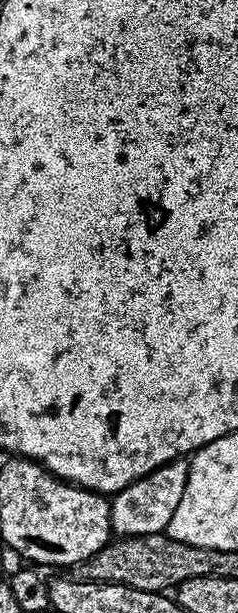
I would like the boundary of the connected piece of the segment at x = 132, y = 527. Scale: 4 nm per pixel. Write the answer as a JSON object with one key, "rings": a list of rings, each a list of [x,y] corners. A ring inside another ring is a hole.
{"rings":[[[186,457],[175,458],[161,468],[141,476],[141,480],[117,491],[110,499],[112,531],[121,538],[164,533],[169,520],[173,520],[173,512],[177,512],[177,504],[181,504],[190,467],[191,463]]]}

